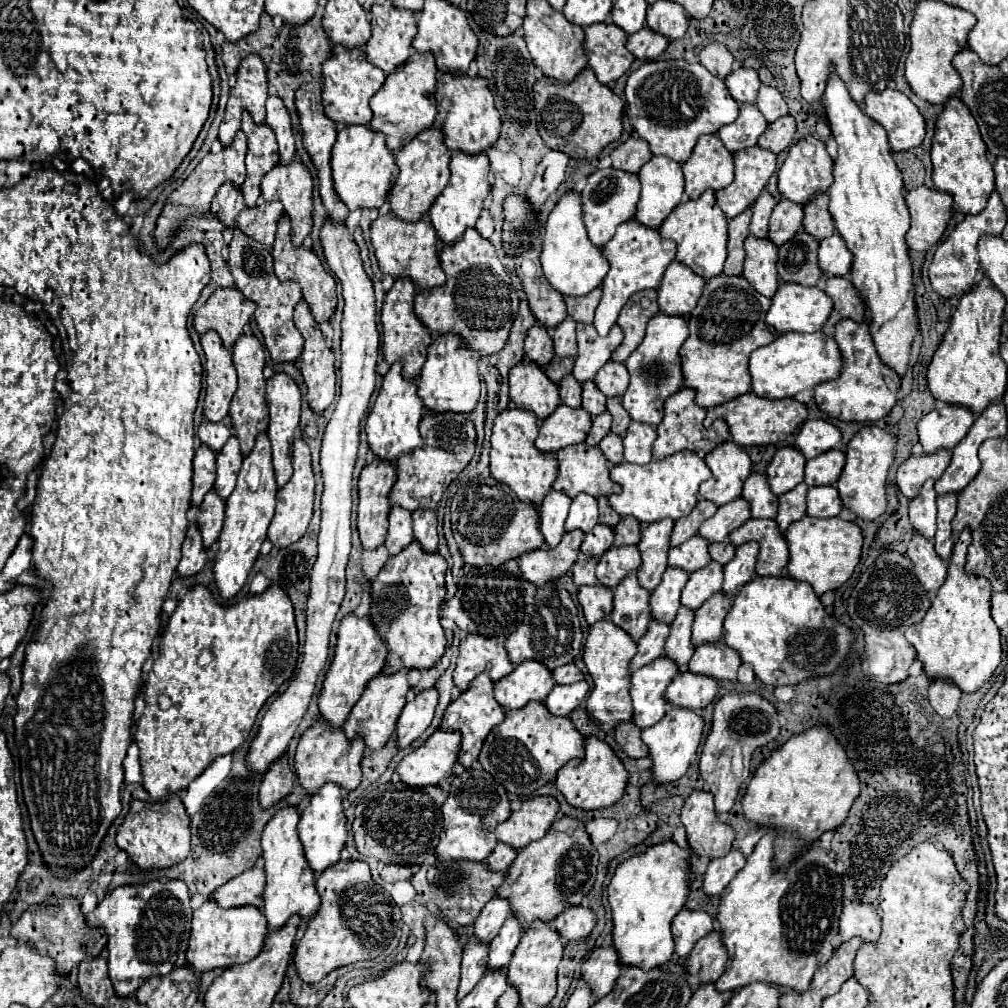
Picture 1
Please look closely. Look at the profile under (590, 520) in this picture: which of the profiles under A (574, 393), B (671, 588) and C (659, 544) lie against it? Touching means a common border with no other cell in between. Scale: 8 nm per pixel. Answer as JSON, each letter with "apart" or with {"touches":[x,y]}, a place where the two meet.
{"A":"apart","B":"apart","C":"apart"}

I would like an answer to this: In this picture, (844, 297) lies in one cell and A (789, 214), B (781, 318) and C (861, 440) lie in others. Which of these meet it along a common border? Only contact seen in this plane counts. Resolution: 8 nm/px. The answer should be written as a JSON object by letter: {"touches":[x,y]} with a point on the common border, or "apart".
{"A":"apart","B":{"touches":[831,304]},"C":"apart"}

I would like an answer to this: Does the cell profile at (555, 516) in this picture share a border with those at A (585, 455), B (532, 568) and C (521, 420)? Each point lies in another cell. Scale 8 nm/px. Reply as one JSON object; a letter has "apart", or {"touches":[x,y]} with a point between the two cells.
{"A":{"touches":[562,492]},"B":{"touches":[558,543]},"C":{"touches":[544,497]}}

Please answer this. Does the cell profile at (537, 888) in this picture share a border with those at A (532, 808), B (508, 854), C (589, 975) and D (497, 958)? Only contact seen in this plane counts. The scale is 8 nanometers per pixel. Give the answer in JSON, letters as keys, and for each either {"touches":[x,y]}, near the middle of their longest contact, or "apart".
{"A":{"touches":[541,836]},"B":{"touches":[512,861]},"C":"apart","D":{"touches":[518,922]}}

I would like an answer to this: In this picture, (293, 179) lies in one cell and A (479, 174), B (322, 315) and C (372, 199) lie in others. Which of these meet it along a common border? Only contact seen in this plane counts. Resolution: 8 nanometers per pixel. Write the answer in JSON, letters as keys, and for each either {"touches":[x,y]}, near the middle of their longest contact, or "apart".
{"A":"apart","B":{"touches":[290,232]},"C":"apart"}

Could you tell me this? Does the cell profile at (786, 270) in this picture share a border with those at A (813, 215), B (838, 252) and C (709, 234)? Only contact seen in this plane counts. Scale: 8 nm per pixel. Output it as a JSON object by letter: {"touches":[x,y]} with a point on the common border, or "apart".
{"A":{"touches":[810,235]},"B":{"touches":[817,261]},"C":"apart"}

